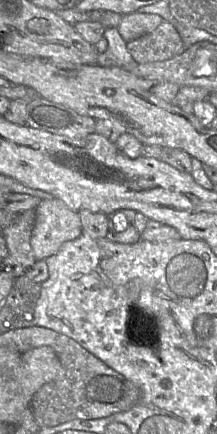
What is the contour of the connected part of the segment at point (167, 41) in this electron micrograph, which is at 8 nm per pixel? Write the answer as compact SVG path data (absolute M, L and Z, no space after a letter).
M165 20L154 31L127 42L126 46L138 64L165 61L181 54L185 49L175 27Z

